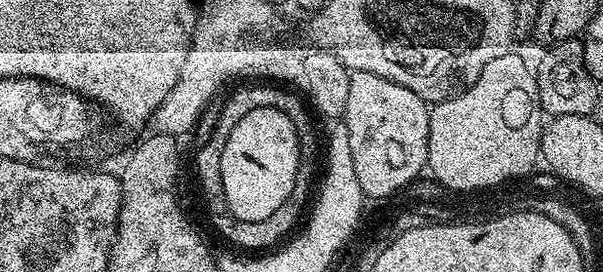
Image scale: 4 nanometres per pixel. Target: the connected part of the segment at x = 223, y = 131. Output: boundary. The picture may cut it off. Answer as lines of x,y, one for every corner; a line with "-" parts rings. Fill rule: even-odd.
258,82
254,85
256,86
246,86
234,91
225,102
218,118
215,118
213,121
212,125
218,129
218,160
221,161
224,145
226,145
232,129
234,129
236,124
238,124
248,112
255,111
256,108
260,107
276,107
278,111
288,114
289,119
292,120
293,127
296,128
298,144
296,181
292,186
292,192
288,194
288,199
284,200
284,203
280,204
278,208
282,210
282,232
285,236
288,236
295,229
294,226
296,222
298,220
299,222
301,221
307,202
309,201
313,187
312,180
316,170
316,162
318,160
319,163
320,160
320,142
318,146
318,136
312,122
312,120
314,120
313,115
311,114
307,103
299,93
295,92
294,94
288,90
276,88
274,86
277,85
266,82

